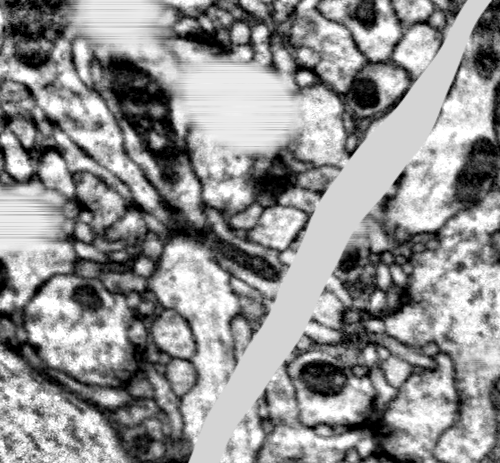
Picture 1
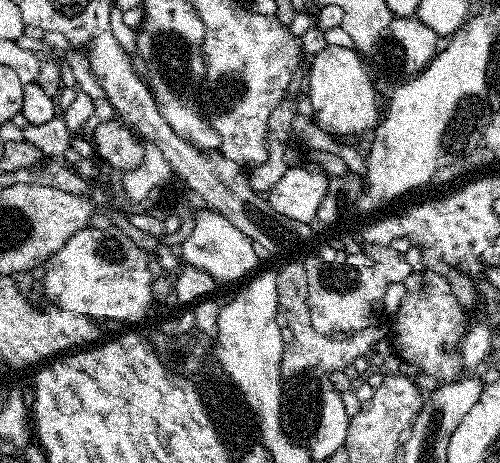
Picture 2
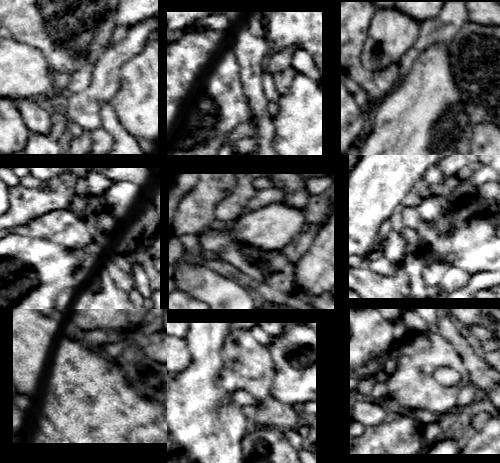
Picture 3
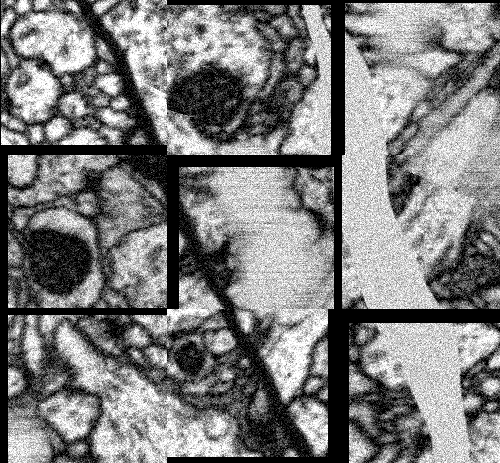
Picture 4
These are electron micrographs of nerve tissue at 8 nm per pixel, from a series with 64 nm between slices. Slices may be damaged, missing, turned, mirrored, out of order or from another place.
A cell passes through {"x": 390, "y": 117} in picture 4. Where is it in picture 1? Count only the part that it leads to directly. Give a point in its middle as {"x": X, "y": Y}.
{"x": 315, "y": 124}

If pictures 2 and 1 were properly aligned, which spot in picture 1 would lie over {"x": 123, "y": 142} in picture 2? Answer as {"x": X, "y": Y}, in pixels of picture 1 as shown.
{"x": 101, "y": 190}

